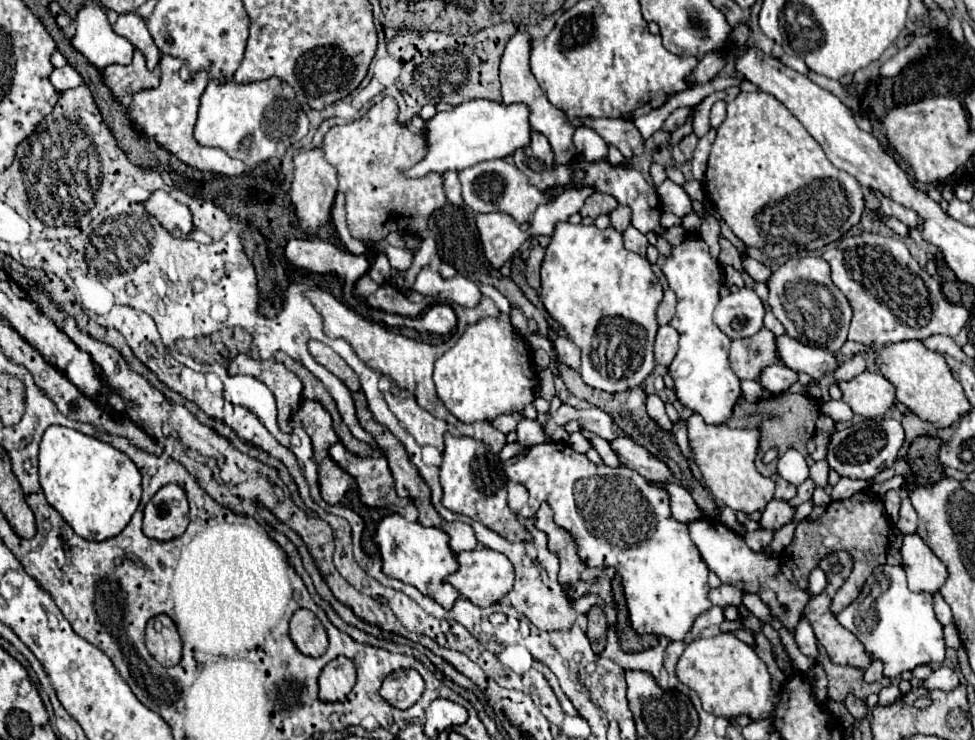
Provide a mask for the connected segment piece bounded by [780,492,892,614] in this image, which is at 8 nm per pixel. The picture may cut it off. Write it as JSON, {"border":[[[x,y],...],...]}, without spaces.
{"border":[[[858,492],[848,500],[832,502],[826,508],[826,512],[820,516],[818,522],[800,522],[794,532],[792,544],[780,554],[782,564],[786,564],[786,568],[790,568],[798,586],[804,592],[808,592],[810,572],[818,566],[818,562],[824,556],[836,552],[836,550],[846,550],[854,558],[854,568],[852,568],[850,578],[846,580],[846,584],[838,590],[838,594],[832,600],[834,614],[842,612],[846,606],[850,606],[858,598],[866,578],[872,574],[872,570],[878,564],[886,564],[886,546],[888,546],[888,534],[892,530],[892,524],[888,520],[886,510],[884,510],[884,514],[882,514],[882,510],[884,510],[882,502],[878,498],[872,498],[866,492]]]}

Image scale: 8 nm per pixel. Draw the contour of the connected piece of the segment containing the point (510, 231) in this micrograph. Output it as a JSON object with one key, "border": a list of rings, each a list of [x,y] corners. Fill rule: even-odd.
{"border":[[[504,212],[478,214],[476,226],[484,254],[494,268],[500,268],[528,238],[528,234],[520,230],[518,222]]]}

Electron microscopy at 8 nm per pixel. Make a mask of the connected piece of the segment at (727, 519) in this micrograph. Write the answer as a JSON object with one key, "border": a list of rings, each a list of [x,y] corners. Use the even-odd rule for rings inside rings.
{"border":[[[720,506],[720,508],[722,508],[722,516],[720,516],[722,524],[726,524],[728,528],[732,528],[732,530],[734,530],[734,532],[738,532],[740,536],[744,536],[744,534],[746,534],[746,530],[744,530],[744,526],[736,520],[734,510],[732,510],[732,508],[728,508],[728,506]]]}

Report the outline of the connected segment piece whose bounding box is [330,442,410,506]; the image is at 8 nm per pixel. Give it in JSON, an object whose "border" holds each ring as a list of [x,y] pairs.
{"border":[[[342,442],[330,448],[330,456],[342,464],[358,482],[360,500],[368,506],[382,506],[388,494],[388,506],[406,506],[410,498],[400,498],[394,490],[394,478],[384,456],[378,458],[358,458],[348,460],[348,450]]]}

